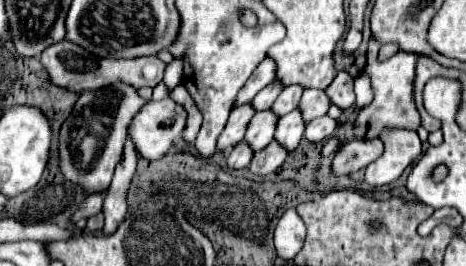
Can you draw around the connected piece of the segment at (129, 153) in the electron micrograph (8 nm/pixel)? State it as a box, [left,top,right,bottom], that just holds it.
[102,138,137,234]

